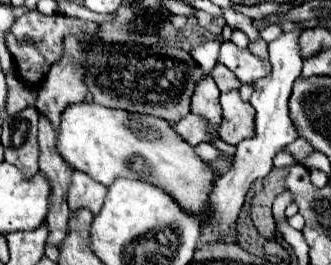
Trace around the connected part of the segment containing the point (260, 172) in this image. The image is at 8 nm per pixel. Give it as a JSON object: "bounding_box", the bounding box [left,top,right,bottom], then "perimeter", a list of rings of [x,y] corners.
{"bounding_box":[200,26,302,242],"perimeter":[[[298,26],[294,32],[284,32],[278,40],[268,44],[272,72],[258,79],[250,98],[250,104],[256,108],[256,136],[252,140],[242,140],[238,144],[238,150],[234,154],[234,166],[216,180],[214,190],[210,194],[210,220],[208,220],[208,226],[202,228],[202,236],[200,236],[202,242],[220,242],[228,234],[234,232],[236,218],[244,204],[244,196],[250,184],[254,180],[264,178],[272,170],[274,154],[298,138],[298,132],[288,116],[288,98],[292,92],[292,84],[300,76],[300,70],[302,70],[302,58],[298,56],[300,32],[302,28]]]}

